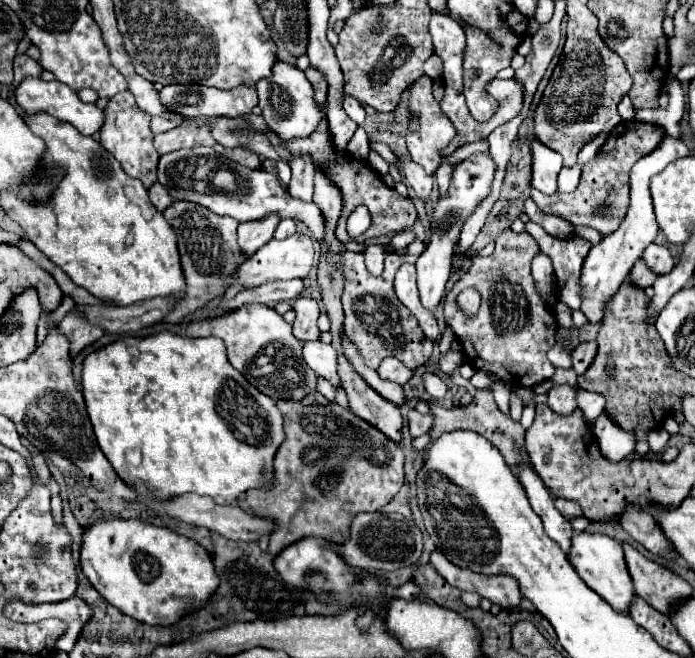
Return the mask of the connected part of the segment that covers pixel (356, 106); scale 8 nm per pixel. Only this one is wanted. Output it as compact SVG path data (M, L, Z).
M344 95L344 111L346 111L356 123L364 123L364 107L362 107L360 101L354 99L352 95Z

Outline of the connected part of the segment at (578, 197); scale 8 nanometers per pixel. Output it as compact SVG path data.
M624 121L610 133L600 153L590 163L584 165L584 173L574 193L564 195L556 191L554 195L544 195L530 187L530 197L544 213L562 217L574 225L594 227L602 235L608 235L620 227L628 211L628 171L630 167L636 163L636 159L640 159L640 155L646 155L648 151L652 151L652 147L660 143L662 135L664 135L662 127L638 123L638 121Z

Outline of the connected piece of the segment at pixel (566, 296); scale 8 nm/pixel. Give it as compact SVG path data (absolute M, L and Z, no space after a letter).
M532 221L526 223L526 231L536 239L540 251L552 259L556 283L558 283L558 299L568 303L572 309L580 309L580 301L582 301L580 271L582 271L582 261L590 251L592 243L576 235L566 239L552 237Z

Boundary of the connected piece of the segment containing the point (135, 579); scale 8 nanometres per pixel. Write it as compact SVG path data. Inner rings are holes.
M100 519L86 527L80 569L110 605L152 625L172 625L182 615L202 607L220 583L204 547L172 529L140 519Z

